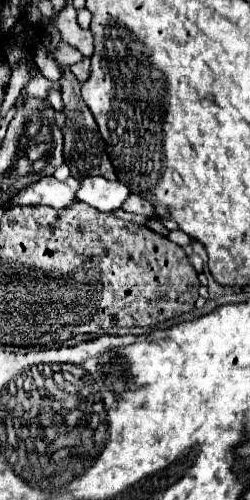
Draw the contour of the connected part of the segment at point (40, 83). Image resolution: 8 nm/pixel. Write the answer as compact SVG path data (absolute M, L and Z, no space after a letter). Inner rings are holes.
M43 76L31 79L24 87L23 91L28 96L35 98L47 98L49 91L56 90L60 92L61 86L59 81L48 80Z

